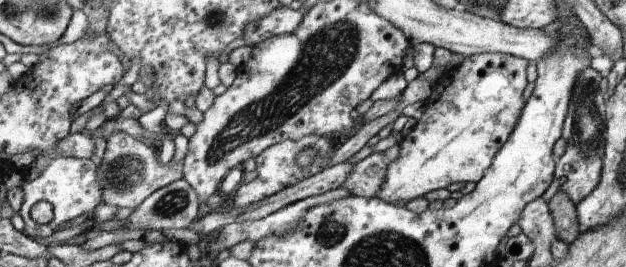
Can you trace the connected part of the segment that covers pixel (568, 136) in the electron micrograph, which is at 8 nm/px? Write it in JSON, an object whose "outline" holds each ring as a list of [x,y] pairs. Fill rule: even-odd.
{"outline":[[[591,67],[581,71],[577,85],[571,91],[569,113],[567,113],[562,129],[562,138],[567,141],[567,147],[560,159],[556,160],[554,178],[561,183],[558,191],[565,193],[574,206],[579,205],[583,199],[587,199],[601,183],[607,100],[605,95],[599,91],[601,79],[601,74]]]}

